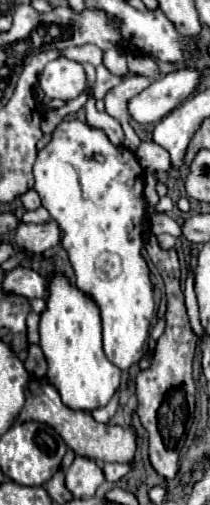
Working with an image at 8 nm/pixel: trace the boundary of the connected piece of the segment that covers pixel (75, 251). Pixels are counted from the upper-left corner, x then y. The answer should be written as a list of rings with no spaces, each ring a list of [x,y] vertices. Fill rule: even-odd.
[[[63,119],[63,121],[57,125],[57,129],[53,131],[51,141],[39,151],[37,161],[35,161],[35,165],[33,165],[33,175],[35,175],[35,191],[37,191],[39,197],[41,197],[41,205],[43,205],[43,207],[51,213],[51,217],[61,225],[61,231],[63,231],[63,237],[65,237],[65,241],[61,239],[61,243],[63,243],[65,251],[69,253],[69,261],[71,261],[71,265],[73,265],[73,269],[75,269],[75,285],[77,285],[83,293],[91,295],[91,297],[95,299],[95,303],[99,305],[99,309],[101,309],[103,351],[105,351],[107,359],[109,359],[113,365],[117,365],[119,369],[129,369],[131,365],[135,365],[135,363],[143,357],[143,345],[145,345],[145,341],[147,341],[147,337],[149,337],[149,325],[151,325],[156,314],[153,285],[151,285],[151,279],[149,279],[149,267],[147,267],[145,259],[141,257],[143,233],[147,231],[147,219],[145,219],[145,207],[143,207],[145,203],[143,203],[143,189],[141,189],[141,187],[143,187],[143,169],[141,169],[141,165],[137,163],[137,157],[135,157],[133,151],[129,151],[127,147],[117,147],[117,145],[113,145],[101,129],[89,127],[87,123],[83,123],[83,121],[79,121],[79,119]],[[95,155],[101,155],[103,159],[101,159],[101,161],[95,161]]]

